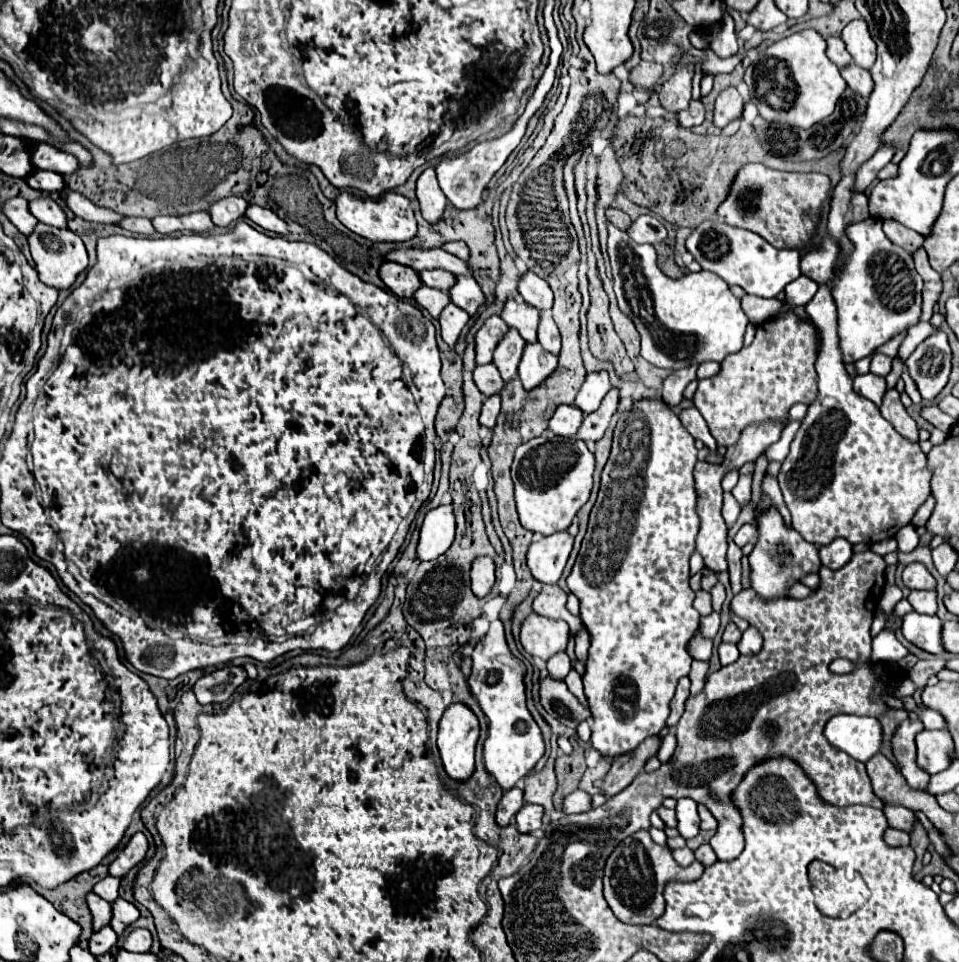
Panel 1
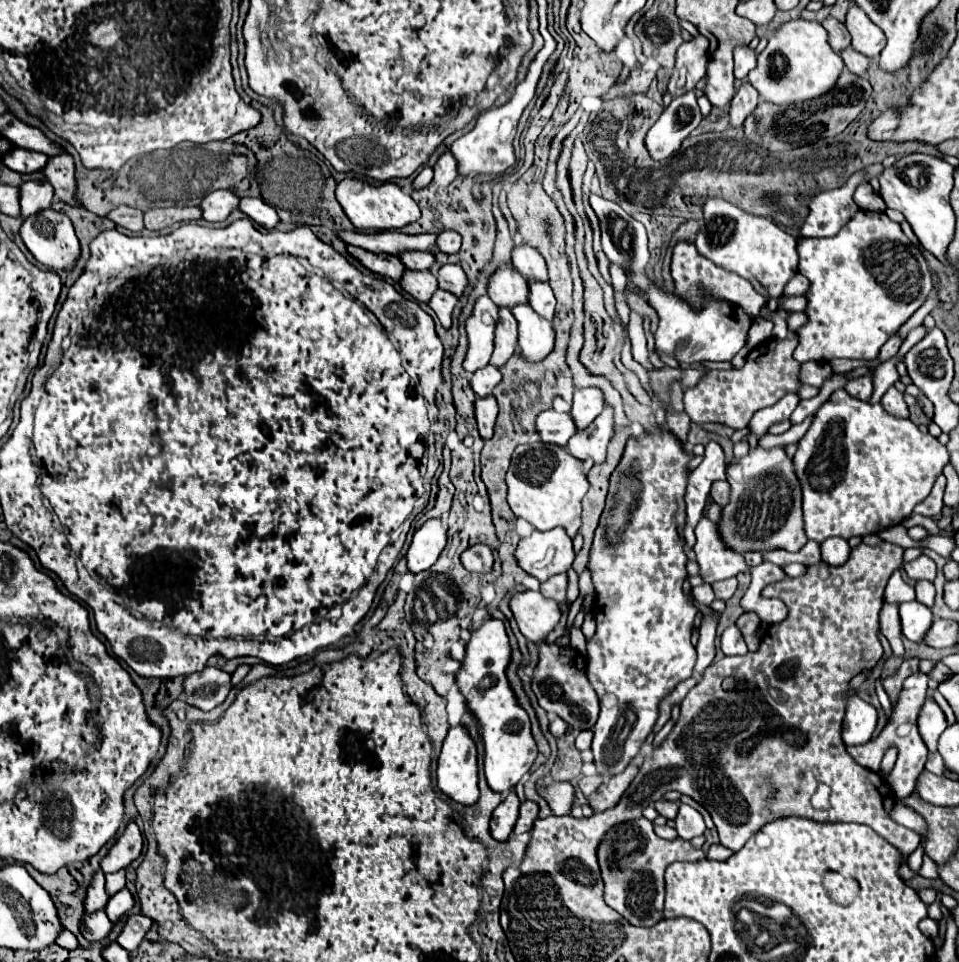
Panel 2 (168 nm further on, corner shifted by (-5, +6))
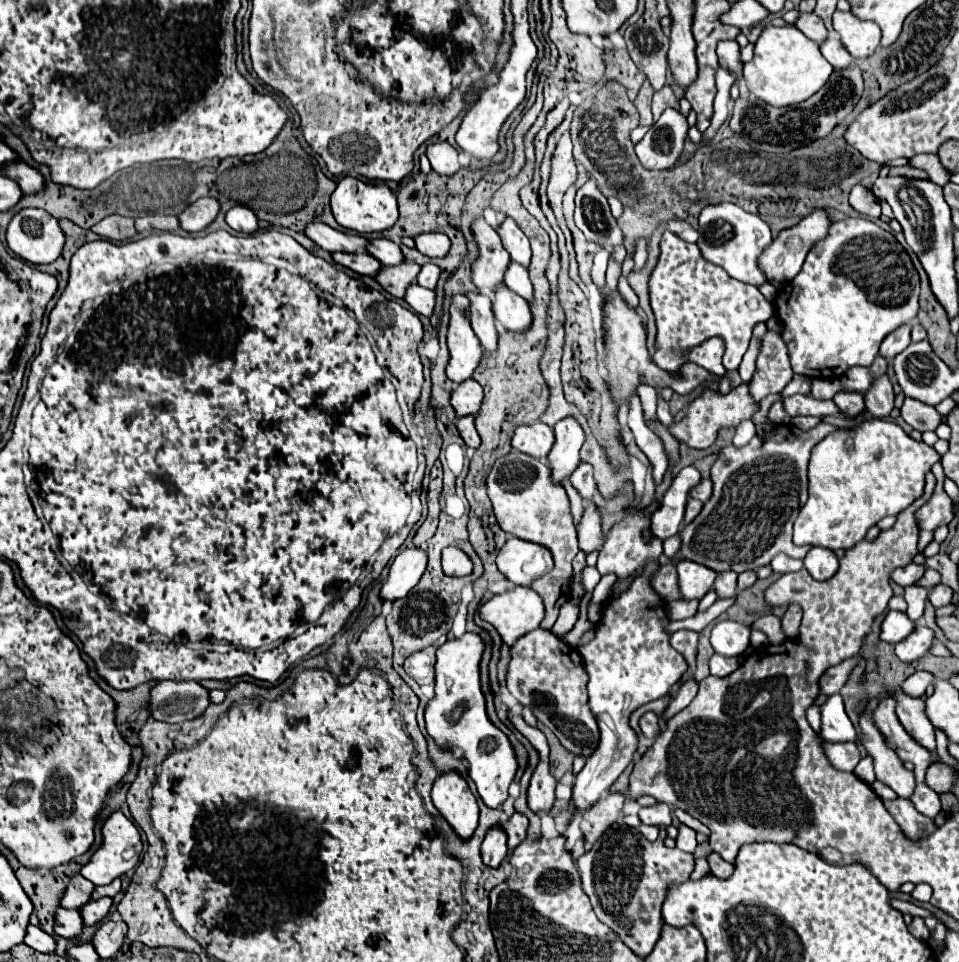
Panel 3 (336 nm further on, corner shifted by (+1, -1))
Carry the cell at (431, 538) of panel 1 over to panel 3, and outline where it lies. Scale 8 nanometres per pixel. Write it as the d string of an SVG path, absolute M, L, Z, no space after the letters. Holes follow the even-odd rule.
M405 548L391 564L389 576L385 584L381 586L379 598L383 602L387 600L399 600L409 594L409 590L421 580L427 566L427 554L419 548Z

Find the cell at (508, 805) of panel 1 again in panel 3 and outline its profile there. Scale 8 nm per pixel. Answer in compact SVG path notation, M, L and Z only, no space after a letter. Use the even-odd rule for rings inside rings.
M491 828L481 844L483 862L489 868L497 868L507 856L507 836L501 828Z

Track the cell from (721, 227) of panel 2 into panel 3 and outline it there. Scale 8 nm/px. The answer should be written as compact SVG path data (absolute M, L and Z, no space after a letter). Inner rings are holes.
M723 202L715 206L705 206L699 216L699 248L705 256L705 260L721 266L727 270L727 274L735 280L741 280L745 284L759 286L765 282L763 272L757 268L759 254L771 244L771 230L769 226L755 214L745 212L743 208Z

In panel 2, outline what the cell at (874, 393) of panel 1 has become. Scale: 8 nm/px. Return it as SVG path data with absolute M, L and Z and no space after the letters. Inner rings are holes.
M863 375L863 377L857 377L857 379L851 379L845 389L853 395L853 397L859 397L863 401L869 401L871 395L873 395L873 379L871 375Z

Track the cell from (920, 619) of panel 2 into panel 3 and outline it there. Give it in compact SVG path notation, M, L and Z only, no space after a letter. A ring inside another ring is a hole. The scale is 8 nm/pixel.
M887 610L885 618L881 622L879 638L883 642L897 644L899 640L905 640L905 636L909 636L911 630L913 630L913 622L907 618L907 614L897 612L897 610Z

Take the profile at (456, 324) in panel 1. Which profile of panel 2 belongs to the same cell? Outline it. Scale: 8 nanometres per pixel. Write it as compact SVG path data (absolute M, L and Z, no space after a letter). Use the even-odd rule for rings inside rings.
M439 289L429 301L429 307L435 311L435 315L439 317L439 321L443 323L445 329L451 329L451 325L453 325L453 309L455 309L457 301L459 299L455 295L451 295L443 289Z

